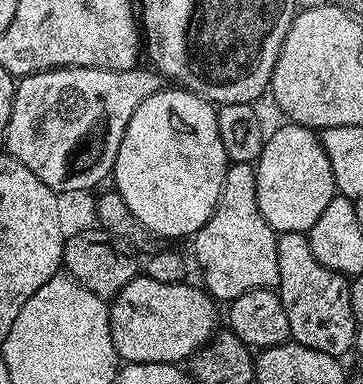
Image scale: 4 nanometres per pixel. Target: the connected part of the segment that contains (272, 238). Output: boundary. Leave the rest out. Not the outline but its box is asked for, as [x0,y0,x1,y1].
[193,162,278,304]

